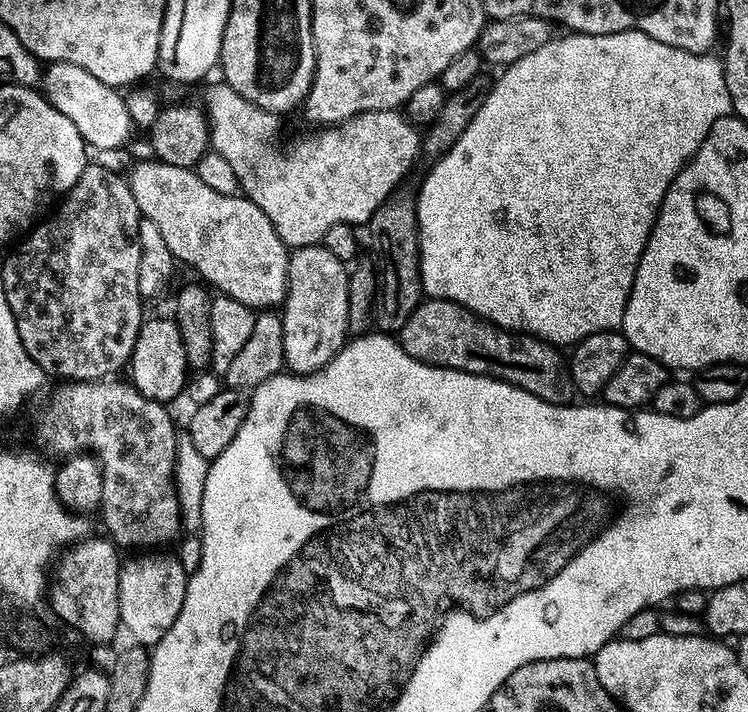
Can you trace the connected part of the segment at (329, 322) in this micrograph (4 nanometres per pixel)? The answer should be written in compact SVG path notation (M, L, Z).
M320 244L297 248L289 258L288 294L282 305L284 317L284 363L292 374L315 374L331 362L349 339L348 282L349 269L345 261L334 258Z

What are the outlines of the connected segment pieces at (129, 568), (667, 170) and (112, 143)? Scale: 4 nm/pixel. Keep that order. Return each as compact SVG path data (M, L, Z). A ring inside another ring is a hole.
M136 554L133 560L125 559L120 565L118 578L118 606L123 631L133 636L140 646L155 646L174 626L174 618L182 610L186 598L189 572L182 567L175 555Z
M626 30L618 34L564 34L564 37L554 38L546 46L539 50L534 50L534 54L526 54L526 58L518 58L518 62L507 65L500 76L500 81L489 90L480 101L480 108L474 114L472 121L466 126L466 130L458 137L455 144L435 161L432 173L424 180L424 185L420 188L420 197L414 200L416 209L416 221L420 227L420 283L425 297L433 300L449 300L455 304L461 304L463 308L468 308L474 315L480 316L483 320L489 320L497 328L503 328L505 332L514 332L525 336L537 336L539 340L544 340L547 344L561 346L575 346L580 341L586 339L590 334L599 332L610 332L619 329L624 323L624 311L628 305L628 296L632 293L632 283L638 270L638 262L644 253L646 242L652 233L652 227L656 225L656 219L660 213L662 202L666 198L668 188L674 182L674 178L684 165L692 159L692 155L700 149L702 142L712 133L714 122L718 118L729 115L732 112L732 99L730 90L726 90L726 74L723 63L719 59L715 60L712 54L694 54L674 46L666 46L666 42L658 42L658 38L650 38L650 34L639 32L638 30Z
M70 62L48 64L42 72L42 92L59 112L66 114L66 118L78 126L78 134L82 134L89 149L112 152L122 147L134 133L124 96L106 82L94 78L90 70L82 70L82 66L74 66Z

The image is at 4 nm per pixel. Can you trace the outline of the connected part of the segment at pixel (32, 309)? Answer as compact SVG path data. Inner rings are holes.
M92 162L82 170L82 178L74 182L72 189L59 201L52 214L48 221L45 219L37 223L19 241L20 249L10 253L4 264L2 286L16 319L22 346L26 346L26 354L34 358L45 377L57 376L60 382L115 377L120 374L116 372L123 368L125 371L129 367L140 328L146 319L146 301L140 293L138 282L142 219L140 207L123 175L120 177L114 169Z

